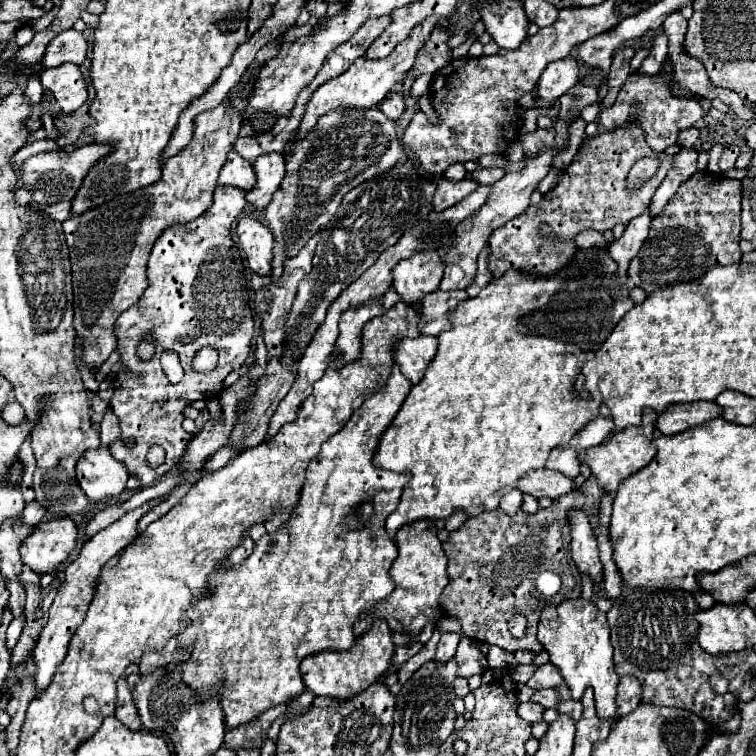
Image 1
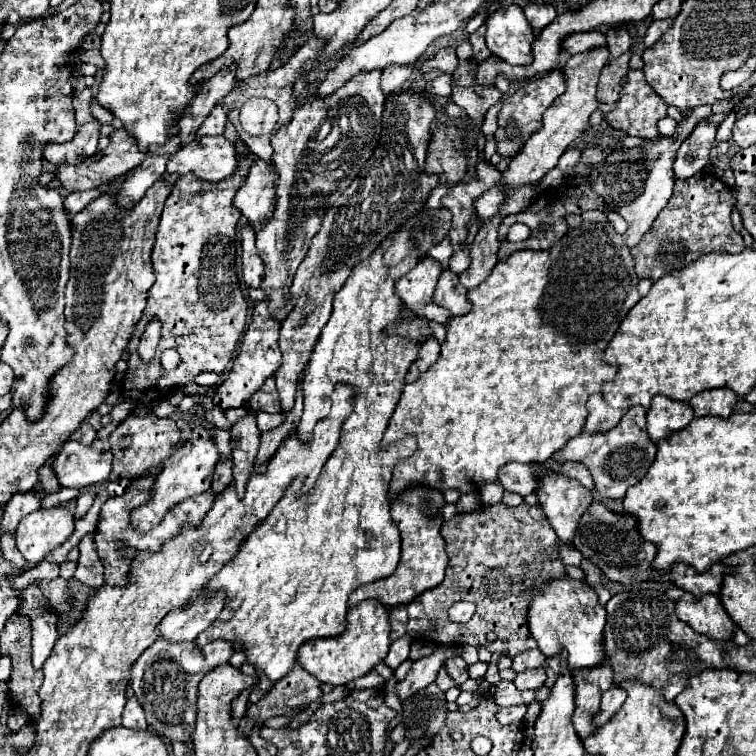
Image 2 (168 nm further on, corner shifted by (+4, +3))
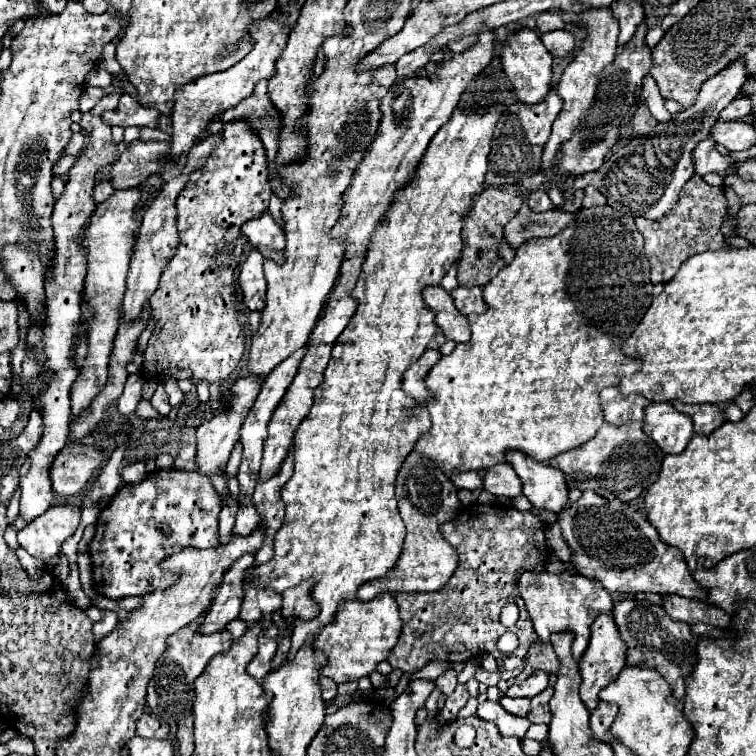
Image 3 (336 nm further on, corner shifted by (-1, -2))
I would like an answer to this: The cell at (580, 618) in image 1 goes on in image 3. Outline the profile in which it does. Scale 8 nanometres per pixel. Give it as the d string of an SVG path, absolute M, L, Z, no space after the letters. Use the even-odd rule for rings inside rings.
M547 570L543 572L523 572L519 578L519 592L525 600L529 618L533 622L533 628L537 636L543 642L549 642L549 636L553 632L565 632L571 630L575 634L573 640L573 656L579 660L589 644L589 626L601 612L611 612L613 600L605 588L599 588L595 580L587 580L579 574L571 574L567 570L559 574L551 574Z

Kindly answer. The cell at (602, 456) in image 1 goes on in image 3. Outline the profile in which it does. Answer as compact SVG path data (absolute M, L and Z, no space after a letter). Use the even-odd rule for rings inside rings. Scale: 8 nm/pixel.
M603 424L595 438L591 438L583 448L575 448L575 452L563 452L563 456L553 456L551 466L559 468L565 474L569 490L593 490L607 500L623 500L631 502L639 498L659 476L663 462L661 448L643 432L643 424L627 424L613 426Z

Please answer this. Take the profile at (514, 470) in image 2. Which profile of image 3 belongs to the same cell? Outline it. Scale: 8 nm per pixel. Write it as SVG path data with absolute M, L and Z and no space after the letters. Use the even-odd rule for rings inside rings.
M505 462L495 464L495 468L487 468L483 476L483 490L487 490L493 496L515 498L521 494L521 480L515 474L515 470Z

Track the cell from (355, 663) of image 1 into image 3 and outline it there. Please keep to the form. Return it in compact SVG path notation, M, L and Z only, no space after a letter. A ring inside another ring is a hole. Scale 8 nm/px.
M381 592L369 602L343 600L339 604L335 620L317 634L317 640L313 644L315 650L323 650L329 654L329 662L321 670L321 674L333 678L337 684L367 676L379 662L387 658L391 648L397 644L401 628L403 624L399 618L397 602L391 592Z

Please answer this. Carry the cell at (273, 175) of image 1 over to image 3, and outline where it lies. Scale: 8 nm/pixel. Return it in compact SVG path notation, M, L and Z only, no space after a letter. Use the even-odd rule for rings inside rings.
M263 212L259 218L249 220L241 226L243 236L247 236L249 244L263 254L263 258L283 260L283 244L285 236L279 224L271 218L269 212Z

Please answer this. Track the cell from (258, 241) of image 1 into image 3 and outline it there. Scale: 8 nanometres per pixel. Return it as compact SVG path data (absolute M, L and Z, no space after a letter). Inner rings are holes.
M259 252L249 254L247 262L241 268L239 274L239 288L243 294L243 302L249 312L263 310L265 308L265 296L267 296L267 280L263 276L263 256Z

